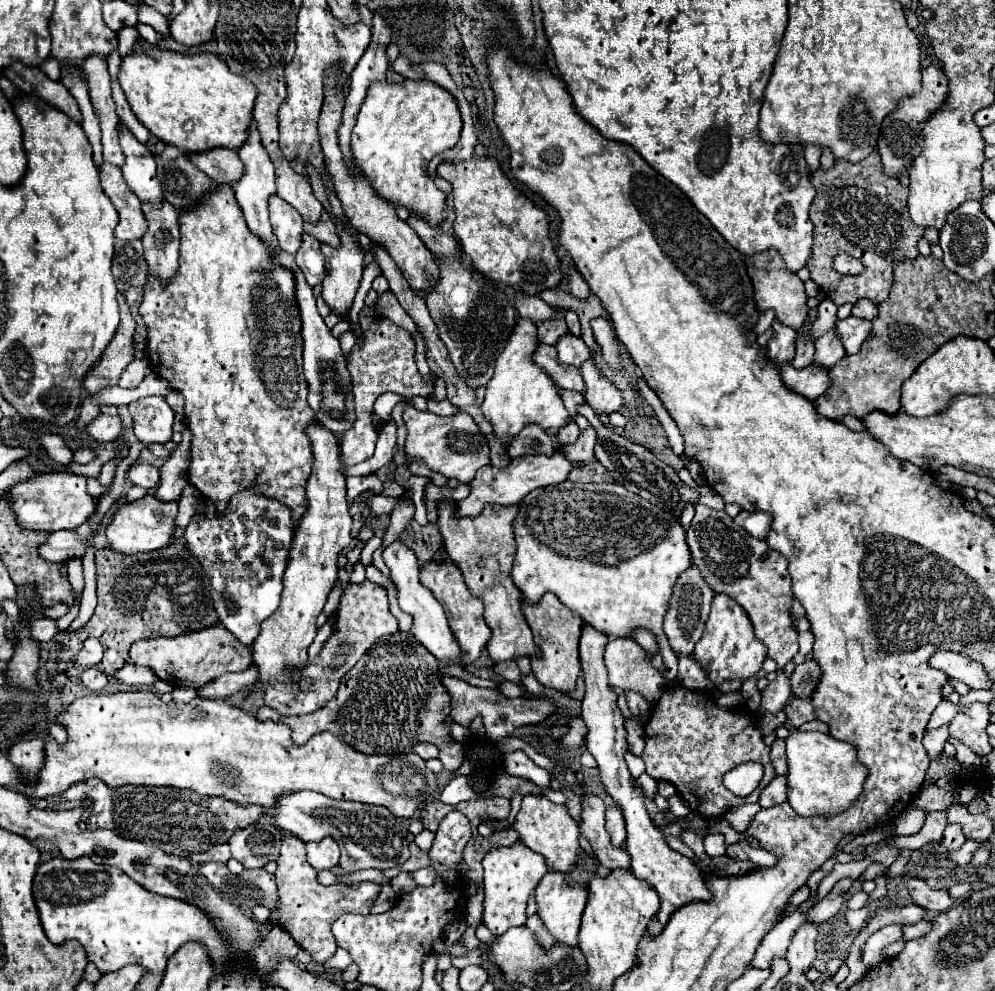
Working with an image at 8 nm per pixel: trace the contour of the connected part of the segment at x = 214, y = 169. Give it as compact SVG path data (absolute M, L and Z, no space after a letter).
M218 148L218 150L210 150L206 154L192 154L190 160L202 172L206 172L216 184L222 184L222 186L230 186L230 184L238 182L244 174L242 160L238 158L238 152L234 152L234 150Z

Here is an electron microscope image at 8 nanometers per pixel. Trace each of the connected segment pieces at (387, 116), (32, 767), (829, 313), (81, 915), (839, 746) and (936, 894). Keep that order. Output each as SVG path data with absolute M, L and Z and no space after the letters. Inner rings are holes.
M426 80L372 82L352 130L352 154L356 166L370 178L382 198L392 204L400 202L422 214L430 226L438 226L446 216L446 194L426 174L426 166L436 154L456 146L460 130L458 102L442 86Z
M30 740L30 742L18 742L12 744L8 750L10 760L24 770L24 774L28 774L30 780L36 778L42 762L44 762L44 746L42 740Z
M830 298L822 300L822 304L818 306L818 318L814 320L814 326L812 326L814 338L818 338L822 332L830 330L836 324L836 310L838 310L838 306Z
M58 856L38 866L32 884L32 894L46 936L78 940L86 948L88 960L94 962L102 974L116 972L128 964L140 964L148 972L162 972L166 968L168 958L186 942L202 942L204 946L208 946L214 970L226 970L226 940L218 930L214 930L214 926L210 926L210 918L206 918L206 914L202 914L196 906L178 902L176 898L162 898L158 894L150 894L148 890L138 886L130 876L122 874L122 870L118 868L98 866L86 856L76 860L66 860Z
M794 732L786 738L788 804L800 816L836 816L862 794L866 766L858 762L854 746L822 732Z
M908 878L906 888L912 894L912 904L922 906L924 910L944 912L944 910L950 910L954 906L954 900L948 896L946 890L934 890L934 888L926 886L924 880Z

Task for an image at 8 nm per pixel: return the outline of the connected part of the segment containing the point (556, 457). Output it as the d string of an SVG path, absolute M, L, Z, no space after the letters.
M558 448L552 456L518 456L512 460L510 466L506 468L494 468L494 466L484 466L476 472L476 478L470 482L470 496L458 504L458 516L476 516L478 512L484 510L486 504L502 504L510 506L520 502L528 492L534 488L544 488L550 484L560 484L568 478L570 470L576 466L576 462L570 462L562 448Z

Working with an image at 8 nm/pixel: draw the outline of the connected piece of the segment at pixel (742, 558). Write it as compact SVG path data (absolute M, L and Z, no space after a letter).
M704 504L696 506L686 544L692 554L692 564L702 570L710 588L732 596L746 610L758 640L768 646L768 656L776 660L778 668L784 668L798 654L798 630L790 616L794 594L790 590L786 558L770 548L766 540L758 540L736 526L724 510L712 510Z

